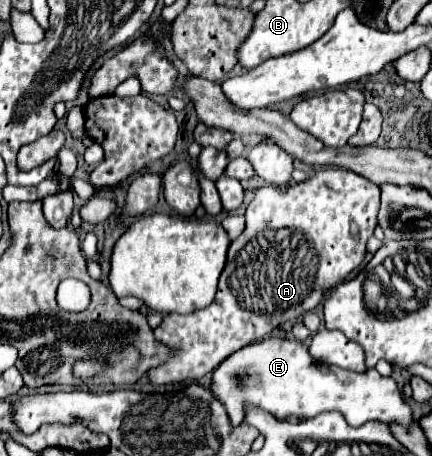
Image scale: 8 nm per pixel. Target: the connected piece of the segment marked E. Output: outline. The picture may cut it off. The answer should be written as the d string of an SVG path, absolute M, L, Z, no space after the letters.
M267 338L261 342L247 344L241 350L233 352L229 358L225 358L213 370L211 394L213 394L213 398L217 398L225 406L225 410L229 414L229 422L233 428L241 426L245 422L245 406L267 410L277 420L287 420L289 416L313 418L321 412L337 410L345 416L349 426L355 426L355 428L369 422L369 420L381 420L387 424L399 422L403 426L409 426L413 420L411 408L405 402L405 398L401 396L401 390L397 388L393 378L381 376L377 370L367 370L367 372L359 374L359 372L351 372L351 370L341 370L337 366L329 366L325 362L317 362L309 354L307 344L303 344L299 340L287 340L287 338Z

